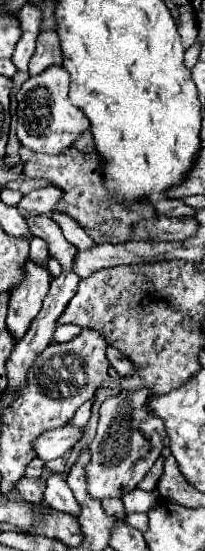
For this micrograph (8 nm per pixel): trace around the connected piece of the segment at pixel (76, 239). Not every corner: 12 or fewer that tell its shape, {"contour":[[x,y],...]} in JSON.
{"contour":[[53,213],[65,239],[77,249],[89,249],[93,241],[69,215]]}

